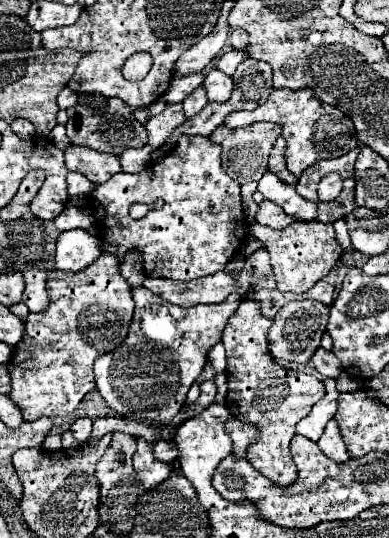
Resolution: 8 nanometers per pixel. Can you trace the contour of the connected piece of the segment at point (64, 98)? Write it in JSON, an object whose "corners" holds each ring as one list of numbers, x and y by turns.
{"corners":[[65,87,65,89,59,93,59,97,57,97,57,105,59,105,61,109,67,109,67,107,71,107,71,105,75,105,75,103,77,103,77,93,71,91,69,87]]}

